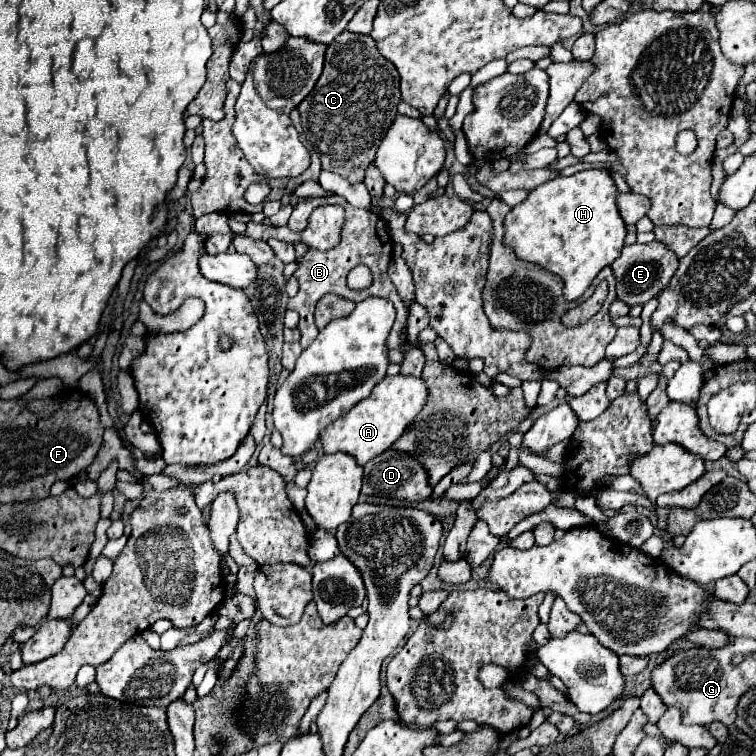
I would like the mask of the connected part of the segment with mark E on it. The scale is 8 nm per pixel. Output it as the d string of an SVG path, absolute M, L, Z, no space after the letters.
M656 240L650 244L636 242L632 246L624 246L620 258L610 268L616 276L616 298L628 306L636 306L646 304L668 286L670 278L678 268L678 256L672 254L672 250L668 250L666 246L660 246L660 242Z

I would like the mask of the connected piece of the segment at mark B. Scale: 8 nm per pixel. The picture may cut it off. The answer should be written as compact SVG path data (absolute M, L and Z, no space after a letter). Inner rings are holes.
M332 196L332 198L312 198L312 200L300 200L298 206L294 208L290 220L288 220L288 228L294 230L294 232L302 232L306 226L308 226L308 218L310 214L318 208L318 206L326 206L326 204L338 204L344 208L346 212L346 218L344 218L344 224L342 224L342 232L340 232L340 244L332 250L326 250L326 252L320 252L320 250L308 250L300 260L298 260L298 270L294 272L294 278L298 280L298 294L294 298L288 300L288 310L296 310L300 314L300 324L298 324L298 330L302 334L300 338L300 344L302 348L306 348L316 336L318 336L318 328L314 324L314 308L318 304L318 300L324 296L324 294L336 294L340 298L346 298L346 300L352 300L352 302L362 302L370 296L380 296L380 298L386 298L394 304L396 308L396 322L398 322L398 328L392 328L388 338L386 338L386 346L388 350L394 350L400 346L400 338L404 334L404 326L406 326L406 318L408 318L408 312L404 308L404 302L400 300L392 280L388 278L388 264L392 260L392 238L386 230L386 224L376 216L372 214L370 210L360 210L360 208L354 208L350 206L342 196ZM358 264L366 264L372 274L374 274L374 286L370 286L368 290L362 290L362 292L354 292L346 286L346 274L358 266Z

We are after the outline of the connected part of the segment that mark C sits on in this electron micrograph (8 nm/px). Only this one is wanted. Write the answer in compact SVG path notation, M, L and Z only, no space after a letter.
M340 34L332 46L326 50L324 60L324 72L318 78L314 90L310 96L306 96L298 110L302 116L304 136L312 144L312 148L318 152L322 168L330 170L334 174L340 174L348 182L356 184L364 180L366 166L374 160L376 148L380 146L382 138L386 136L388 128L392 126L394 118L398 116L398 104L400 104L400 76L392 62L388 62L376 48L376 42L370 36L360 34Z

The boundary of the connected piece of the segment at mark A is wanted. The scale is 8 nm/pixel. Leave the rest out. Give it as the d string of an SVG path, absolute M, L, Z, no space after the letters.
M386 376L382 382L376 384L372 394L358 402L348 414L340 416L336 422L326 426L320 434L320 442L324 448L324 454L334 454L334 452L344 452L354 456L358 466L364 466L368 460L376 458L384 450L400 438L400 434L406 430L406 426L416 418L416 414L424 408L424 402L428 398L428 390L424 386L422 378L412 378L412 376Z

